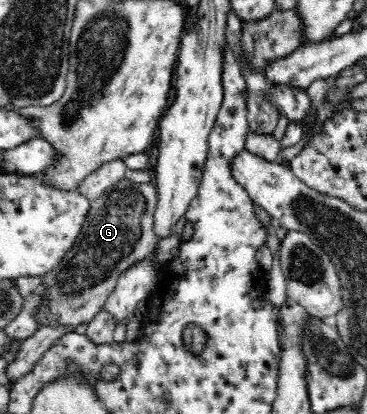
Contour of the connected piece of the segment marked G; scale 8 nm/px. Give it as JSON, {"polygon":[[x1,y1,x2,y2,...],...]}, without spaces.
{"polygon":[[127,178,117,183,117,185,110,187,105,193,101,194,101,197,98,197,94,200,90,200,90,208,85,221,83,221,81,225,80,234,77,235,71,247,69,247,69,249,67,249,67,251,63,253,61,261,59,261,59,263,57,263,57,265,55,265,55,267,53,267,51,271,47,271,47,273,44,274,42,277,42,283,40,287,43,288,44,301,42,302,42,305,39,308,35,309,35,313,31,315,31,318,35,318,35,322,37,322,38,328,42,328,43,326,59,326,59,328,63,328,63,330,65,330,65,333,73,332,75,331,78,325,81,325,81,323,88,324,95,317,95,315,97,315,97,312,101,311,101,308,104,307,105,301,111,295,111,292,115,289,117,278,126,269,129,269,131,265,137,263,137,261,143,261,145,257,150,256,153,253,158,241,158,237,154,232,154,213,156,212,157,204,157,192,155,191,155,187,153,187,152,184,133,183,127,180]]}

